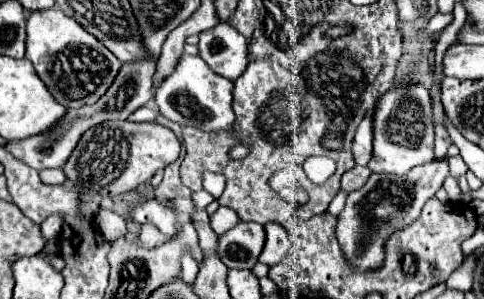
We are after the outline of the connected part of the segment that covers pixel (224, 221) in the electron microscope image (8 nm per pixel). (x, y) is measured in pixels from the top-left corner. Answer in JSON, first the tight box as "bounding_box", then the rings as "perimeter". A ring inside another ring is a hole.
{"bounding_box":[210,207,240,235],"perimeter":[[[218,207],[218,211],[210,217],[210,221],[212,221],[212,229],[218,235],[222,235],[224,231],[228,231],[236,223],[240,223],[240,215],[234,209],[230,209],[230,207]]]}

